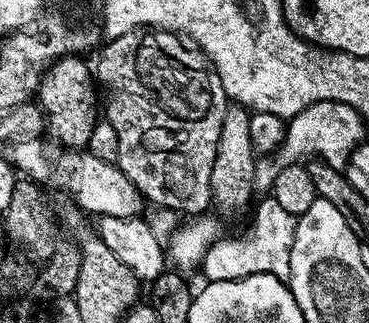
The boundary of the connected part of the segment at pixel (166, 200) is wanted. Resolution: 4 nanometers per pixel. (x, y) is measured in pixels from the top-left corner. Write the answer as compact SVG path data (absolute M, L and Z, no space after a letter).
M142 26L133 29L131 32L124 32L119 38L109 40L106 45L106 48L101 52L101 57L97 60L97 68L95 64L95 80L103 89L104 115L118 132L119 154L116 162L117 167L136 186L137 191L141 193L148 203L150 200L153 204L162 204L163 207L174 208L177 212L189 212L185 214L204 213L208 209L205 207L211 204L213 200L211 170L215 166L215 154L219 146L219 132L223 130L223 114L227 107L227 97L219 74L213 69L213 65L210 64L209 57L200 48L190 46L176 32L166 32L160 28Z

